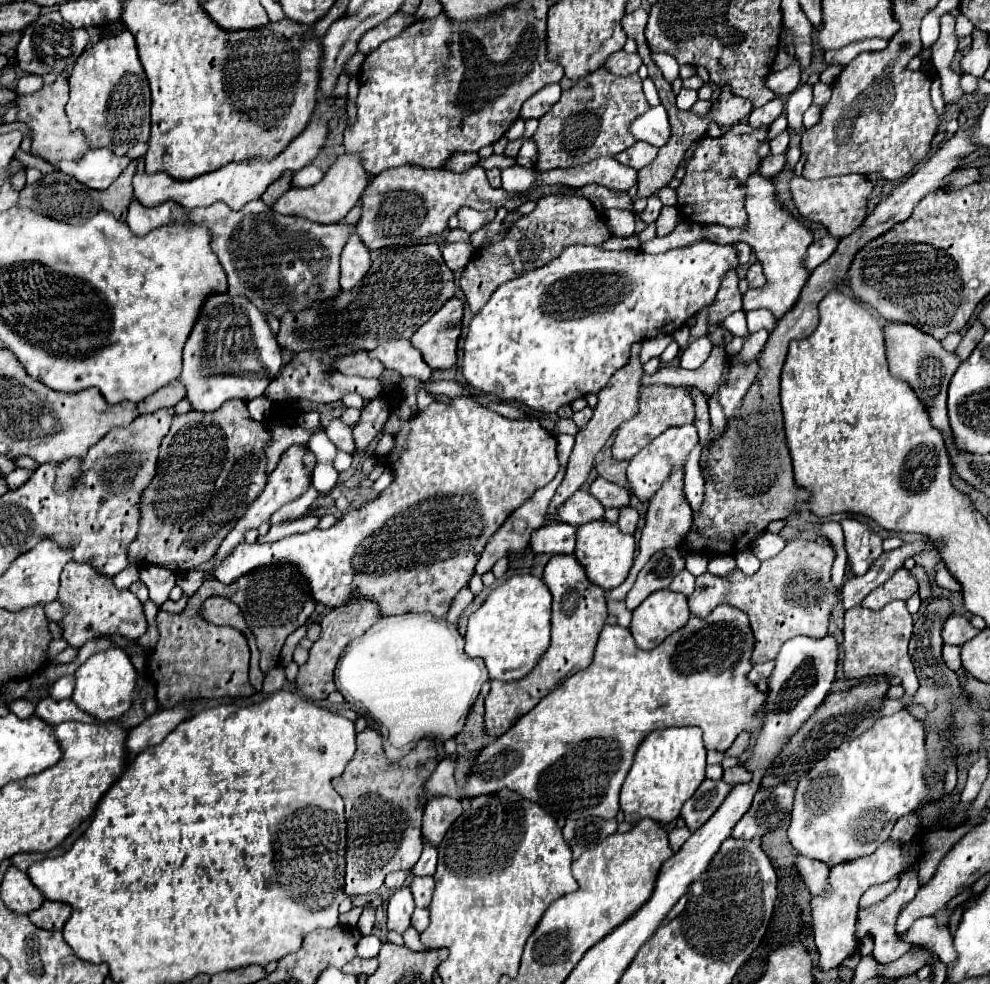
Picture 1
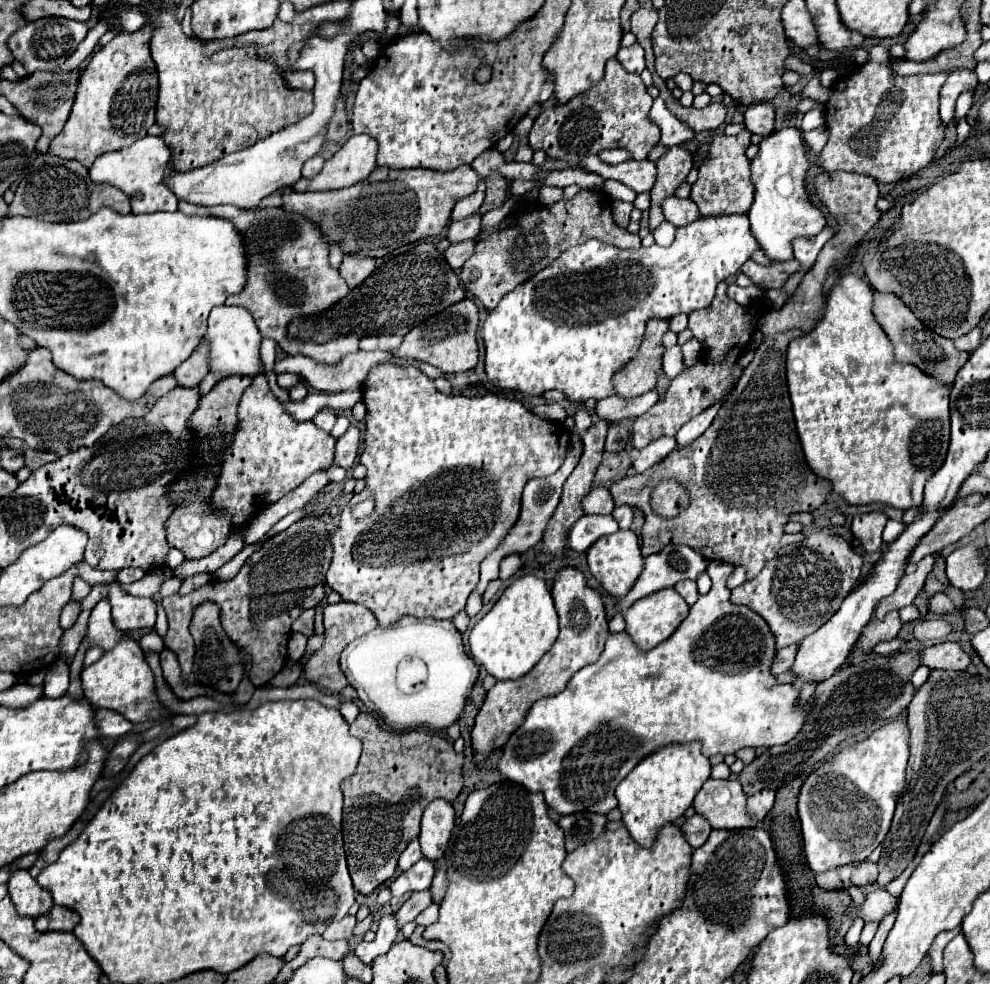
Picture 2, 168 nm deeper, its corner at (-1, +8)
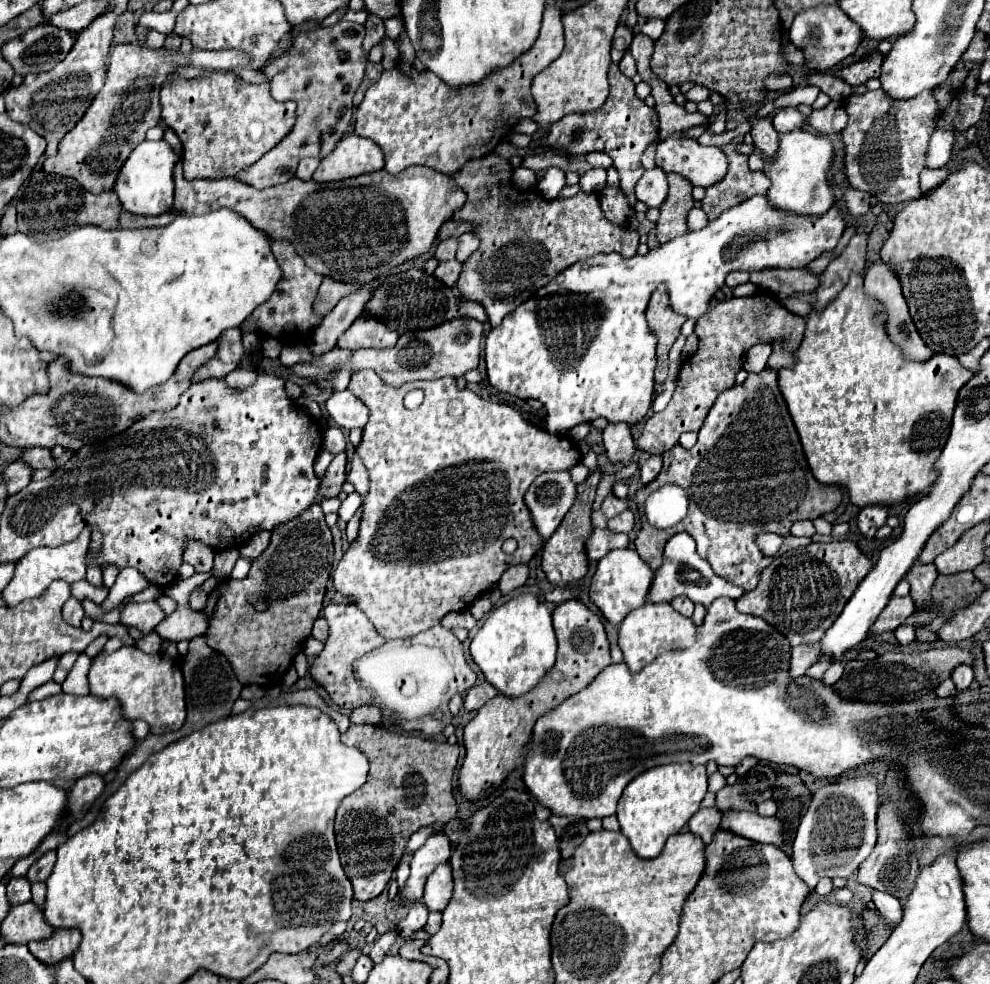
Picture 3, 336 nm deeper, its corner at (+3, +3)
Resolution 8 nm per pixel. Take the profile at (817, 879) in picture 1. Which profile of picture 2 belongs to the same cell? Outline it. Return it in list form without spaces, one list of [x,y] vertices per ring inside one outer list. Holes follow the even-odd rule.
[[[876,888],[866,896],[862,910],[856,904],[850,906],[850,916],[856,916],[860,912],[864,922],[880,922],[890,912],[890,906],[896,906],[896,902],[898,898],[894,898],[892,894],[888,894],[882,888]]]

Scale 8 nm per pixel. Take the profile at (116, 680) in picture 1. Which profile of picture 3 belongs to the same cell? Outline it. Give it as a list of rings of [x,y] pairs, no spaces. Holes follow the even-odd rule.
[[[120,647],[108,657],[96,657],[92,661],[90,673],[90,695],[110,699],[114,697],[122,709],[124,719],[136,721],[142,719],[150,725],[152,733],[178,731],[186,719],[184,703],[184,681],[180,665],[172,663],[166,653],[148,655],[136,647]]]

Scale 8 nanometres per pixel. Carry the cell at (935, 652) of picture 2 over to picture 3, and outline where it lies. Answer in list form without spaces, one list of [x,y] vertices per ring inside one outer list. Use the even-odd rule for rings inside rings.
[[[956,665],[956,669],[952,669],[952,681],[958,689],[966,689],[970,687],[972,679],[974,679],[974,673],[972,673],[972,667],[970,665]]]

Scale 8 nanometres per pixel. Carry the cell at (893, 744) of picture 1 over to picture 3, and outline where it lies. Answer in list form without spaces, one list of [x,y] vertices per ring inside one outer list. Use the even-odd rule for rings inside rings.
[[[874,773],[860,777],[842,777],[836,783],[822,783],[810,797],[810,807],[800,821],[792,843],[792,861],[796,875],[814,889],[822,877],[850,877],[876,845],[878,815],[878,779]]]

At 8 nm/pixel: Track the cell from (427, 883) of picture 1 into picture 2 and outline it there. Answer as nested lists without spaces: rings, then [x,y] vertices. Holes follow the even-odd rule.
[[[430,890],[426,892],[420,892],[420,894],[412,894],[410,900],[406,900],[402,904],[402,908],[396,912],[396,922],[398,922],[398,928],[402,928],[404,924],[412,922],[416,918],[416,914],[420,914],[424,908],[428,908],[432,904],[432,896],[430,896]]]

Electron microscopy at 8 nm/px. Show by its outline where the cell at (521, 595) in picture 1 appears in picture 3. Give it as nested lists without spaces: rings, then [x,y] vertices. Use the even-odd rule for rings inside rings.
[[[532,593],[512,597],[504,605],[492,609],[484,625],[470,641],[470,655],[482,669],[488,683],[508,697],[528,693],[554,665],[556,635],[552,629],[552,613]]]

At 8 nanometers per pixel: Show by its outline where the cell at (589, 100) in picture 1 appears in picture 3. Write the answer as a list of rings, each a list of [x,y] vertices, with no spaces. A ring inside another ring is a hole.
[[[616,63],[610,65],[608,69],[608,81],[610,81],[610,95],[604,103],[604,107],[596,111],[586,111],[586,113],[570,113],[550,125],[550,131],[542,135],[540,147],[544,149],[554,149],[560,153],[566,153],[570,159],[584,157],[592,151],[602,151],[612,157],[614,167],[620,175],[620,189],[624,191],[626,199],[630,205],[636,203],[634,195],[634,185],[636,179],[640,179],[644,167],[640,163],[642,153],[650,143],[654,143],[658,135],[658,127],[654,127],[654,109],[648,107],[642,99],[636,97],[634,93],[634,83],[622,71],[618,69]]]

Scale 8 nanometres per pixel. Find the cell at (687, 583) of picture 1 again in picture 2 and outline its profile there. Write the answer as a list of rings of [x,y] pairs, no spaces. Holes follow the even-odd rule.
[[[680,580],[674,588],[686,600],[688,606],[692,606],[698,600],[698,588],[696,588],[696,582],[692,582],[692,580]]]

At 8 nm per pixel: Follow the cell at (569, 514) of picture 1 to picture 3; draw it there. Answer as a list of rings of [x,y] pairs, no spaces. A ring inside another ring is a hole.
[[[608,495],[608,497],[604,499],[602,507],[600,507],[600,511],[602,511],[608,519],[614,517],[614,515],[618,515],[618,513],[622,513],[622,511],[626,511],[626,509],[630,509],[630,503],[628,503],[628,501],[622,501],[622,499],[614,497],[614,495]]]

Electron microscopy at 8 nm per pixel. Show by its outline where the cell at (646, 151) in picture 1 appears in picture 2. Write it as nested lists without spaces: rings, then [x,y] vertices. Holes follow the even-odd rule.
[[[602,150],[602,152],[598,152],[598,158],[600,158],[604,164],[616,166],[616,164],[628,160],[628,154],[626,154],[626,150]]]

